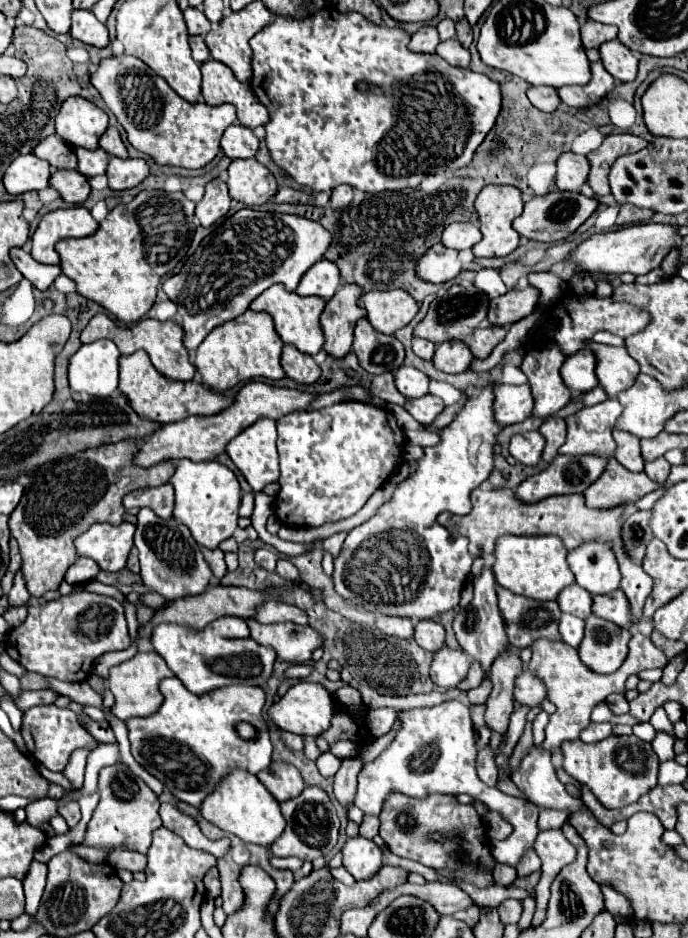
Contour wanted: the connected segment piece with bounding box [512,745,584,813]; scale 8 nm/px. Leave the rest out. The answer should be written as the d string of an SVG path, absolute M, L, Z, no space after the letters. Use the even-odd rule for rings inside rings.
M538 745L530 747L530 751L520 759L518 769L512 773L512 781L542 809L570 809L570 813L574 813L584 807L580 799L568 795L556 777L552 755Z

